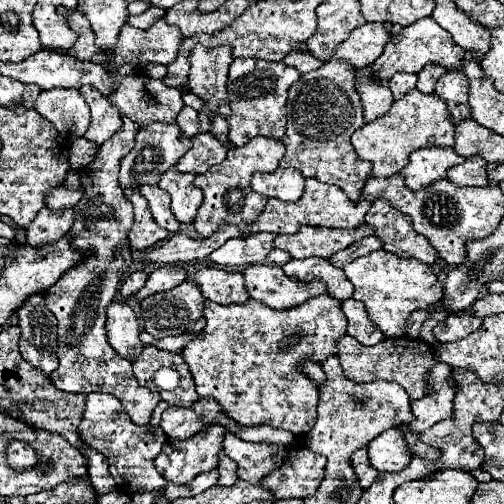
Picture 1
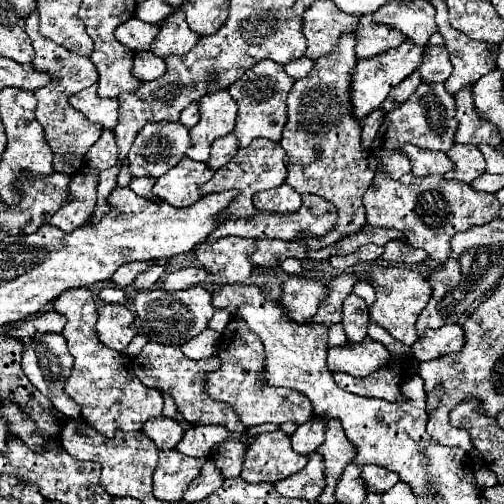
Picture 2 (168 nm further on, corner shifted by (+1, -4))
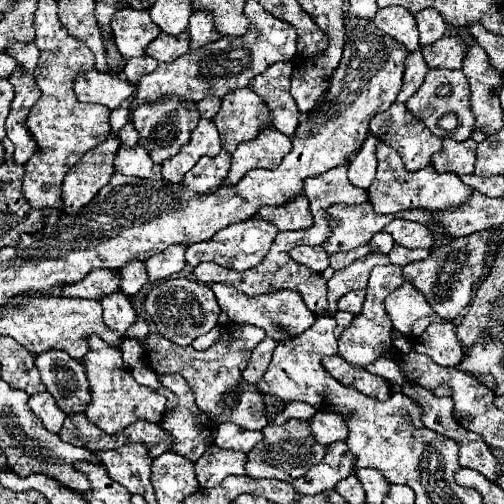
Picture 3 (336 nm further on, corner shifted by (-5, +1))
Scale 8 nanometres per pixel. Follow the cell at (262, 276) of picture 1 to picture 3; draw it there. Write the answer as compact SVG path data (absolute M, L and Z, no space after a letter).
M252 218L246 222L236 222L226 226L224 230L216 232L216 236L212 240L206 242L198 242L198 244L190 244L186 248L186 264L196 268L200 262L216 262L224 268L232 268L238 272L244 272L248 268L254 268L270 250L270 244L274 242L278 234L278 228L274 228L274 224L262 220L262 218Z

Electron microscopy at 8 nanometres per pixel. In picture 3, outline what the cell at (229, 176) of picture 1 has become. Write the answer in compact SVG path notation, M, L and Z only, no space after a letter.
M266 130L250 142L240 142L232 154L232 168L226 184L236 184L254 168L276 168L290 152L290 138L278 130Z

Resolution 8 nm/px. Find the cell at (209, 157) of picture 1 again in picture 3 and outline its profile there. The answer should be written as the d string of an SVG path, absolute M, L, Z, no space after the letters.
M236 88L222 98L222 108L214 116L214 124L222 148L234 152L236 144L254 140L262 130L270 128L270 112L266 112L266 104L250 88Z

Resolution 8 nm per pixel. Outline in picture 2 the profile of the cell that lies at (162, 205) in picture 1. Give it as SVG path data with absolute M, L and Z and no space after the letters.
M134 177L132 183L130 183L130 189L136 195L140 195L140 197L144 197L148 201L156 201L156 205L158 205L160 199L152 193L152 187L154 187L154 179L152 177Z

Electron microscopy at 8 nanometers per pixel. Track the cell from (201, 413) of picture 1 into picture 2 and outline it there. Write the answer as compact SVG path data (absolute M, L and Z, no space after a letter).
M152 417L146 421L142 431L158 445L158 449L174 449L178 445L178 441L184 437L186 429L176 419Z

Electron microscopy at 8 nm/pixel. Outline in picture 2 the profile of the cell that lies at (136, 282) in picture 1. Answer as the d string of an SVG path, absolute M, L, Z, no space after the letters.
M154 265L152 269L148 269L148 271L140 273L140 275L134 279L136 289L138 289L138 291L152 289L152 287L158 283L158 279L162 277L162 273L164 273L164 265Z

